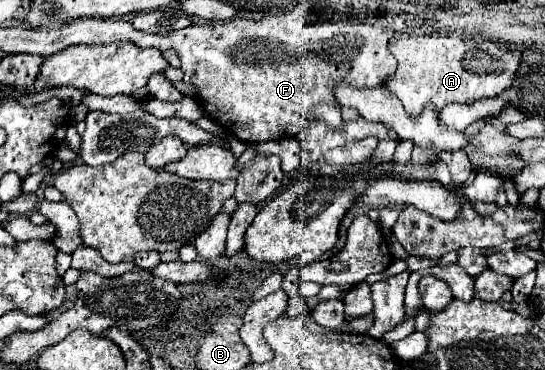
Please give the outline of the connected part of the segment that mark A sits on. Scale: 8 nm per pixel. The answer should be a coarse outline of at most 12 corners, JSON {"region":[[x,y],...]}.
{"region":[[453,33],[389,43],[409,115],[511,85],[521,57]]}

